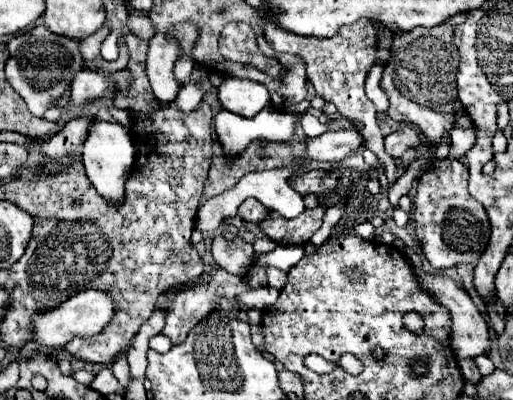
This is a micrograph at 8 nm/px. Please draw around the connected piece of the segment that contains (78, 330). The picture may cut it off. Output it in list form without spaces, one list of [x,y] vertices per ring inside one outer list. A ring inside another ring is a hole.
[[[83,290],[79,294],[75,294],[73,298],[65,300],[63,304],[59,304],[57,308],[45,312],[45,314],[35,314],[33,316],[33,324],[35,324],[35,340],[41,346],[51,346],[51,348],[61,348],[65,342],[73,340],[73,338],[91,338],[97,336],[111,320],[115,314],[115,306],[113,306],[113,296],[107,294],[107,290]]]

